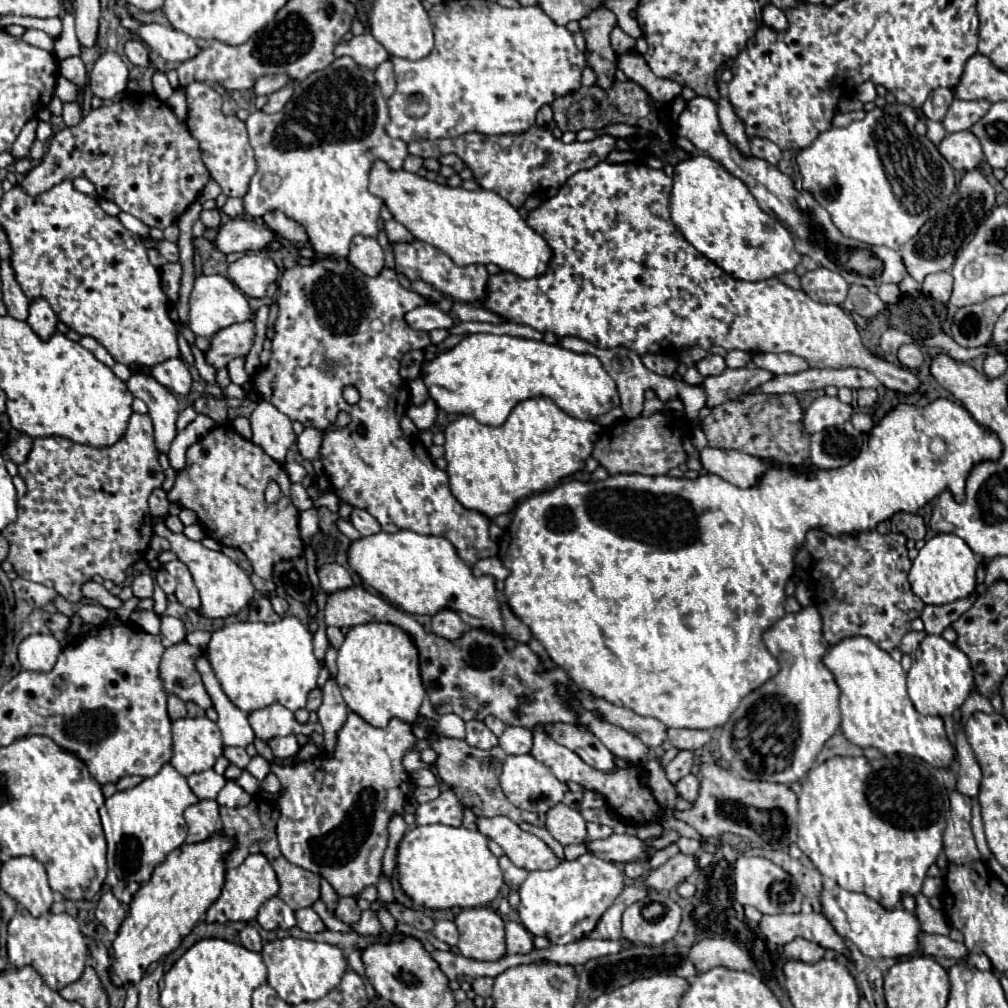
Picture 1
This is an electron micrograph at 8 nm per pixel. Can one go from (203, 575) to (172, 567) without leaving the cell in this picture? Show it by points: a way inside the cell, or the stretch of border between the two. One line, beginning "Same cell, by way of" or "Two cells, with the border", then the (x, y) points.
Two cells, with the border (177, 559), (180, 560), (180, 562), (183, 562), (188, 567), (188, 570), (192, 575), (194, 584), (198, 589), (201, 602), (199, 613)

